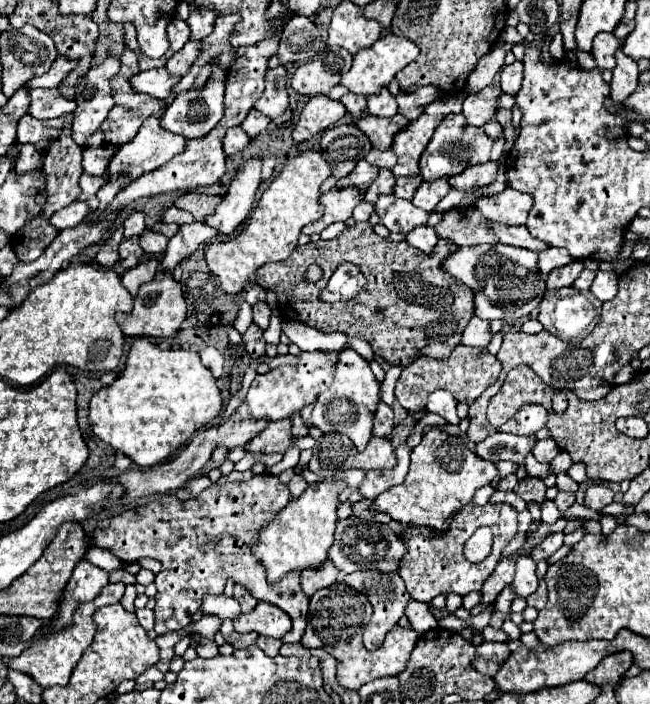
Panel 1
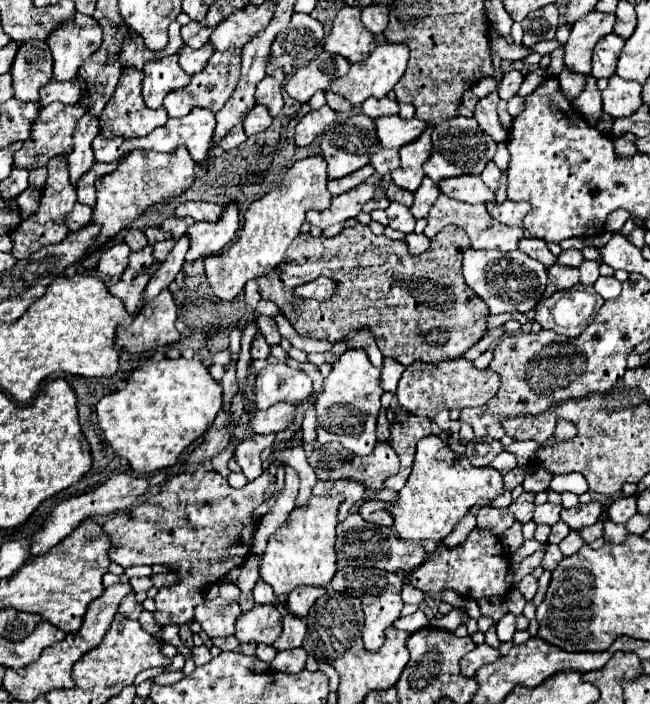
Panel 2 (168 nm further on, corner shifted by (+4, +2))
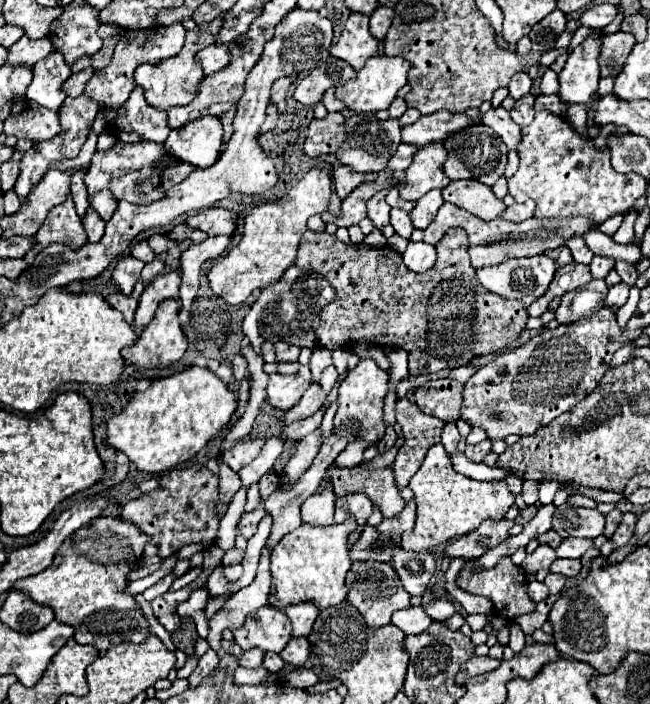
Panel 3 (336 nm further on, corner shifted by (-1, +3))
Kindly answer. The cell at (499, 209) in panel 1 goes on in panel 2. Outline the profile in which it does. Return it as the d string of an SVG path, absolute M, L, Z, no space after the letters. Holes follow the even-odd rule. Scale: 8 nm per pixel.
M503 201L503 203L491 203L487 205L487 211L493 219L497 219L503 225L511 225L511 227L523 227L523 217L529 211L529 203L527 201Z

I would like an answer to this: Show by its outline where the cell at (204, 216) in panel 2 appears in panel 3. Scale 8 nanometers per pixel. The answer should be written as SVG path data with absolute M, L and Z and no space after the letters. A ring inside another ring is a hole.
M206 208L188 216L188 226L200 228L208 234L232 234L236 230L236 214L226 208Z

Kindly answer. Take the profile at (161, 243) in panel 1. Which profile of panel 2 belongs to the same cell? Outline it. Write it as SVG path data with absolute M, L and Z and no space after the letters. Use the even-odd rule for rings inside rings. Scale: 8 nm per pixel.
M169 239L169 241L161 241L161 243L155 243L155 245L153 245L153 253L155 253L155 259L157 259L159 263L167 259L167 253L171 251L173 243L176 243L176 240Z

